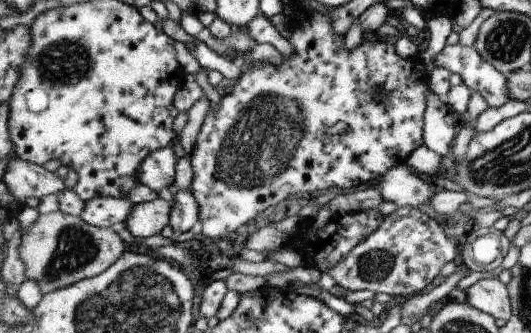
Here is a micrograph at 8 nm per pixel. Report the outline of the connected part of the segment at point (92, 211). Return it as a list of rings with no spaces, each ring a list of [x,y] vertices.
[[[98,197],[86,203],[82,218],[96,228],[117,228],[129,221],[134,206],[127,197]]]

